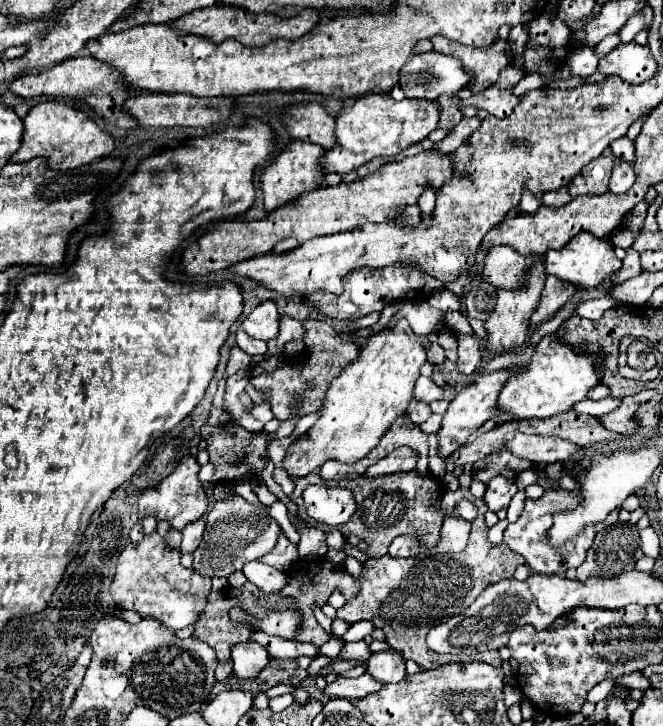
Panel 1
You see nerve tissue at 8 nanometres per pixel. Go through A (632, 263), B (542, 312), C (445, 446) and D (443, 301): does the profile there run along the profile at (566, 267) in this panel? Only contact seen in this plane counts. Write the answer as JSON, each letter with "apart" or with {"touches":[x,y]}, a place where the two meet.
{"A":{"touches":[619,269]},"B":{"touches":[563,280]},"C":"apart","D":"apart"}

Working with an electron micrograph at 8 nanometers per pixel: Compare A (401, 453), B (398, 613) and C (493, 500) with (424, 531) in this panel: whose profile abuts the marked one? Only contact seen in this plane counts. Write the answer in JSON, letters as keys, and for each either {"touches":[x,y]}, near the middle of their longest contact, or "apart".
{"A":{"touches":[388,474]},"B":{"touches":[380,556]},"C":"apart"}

